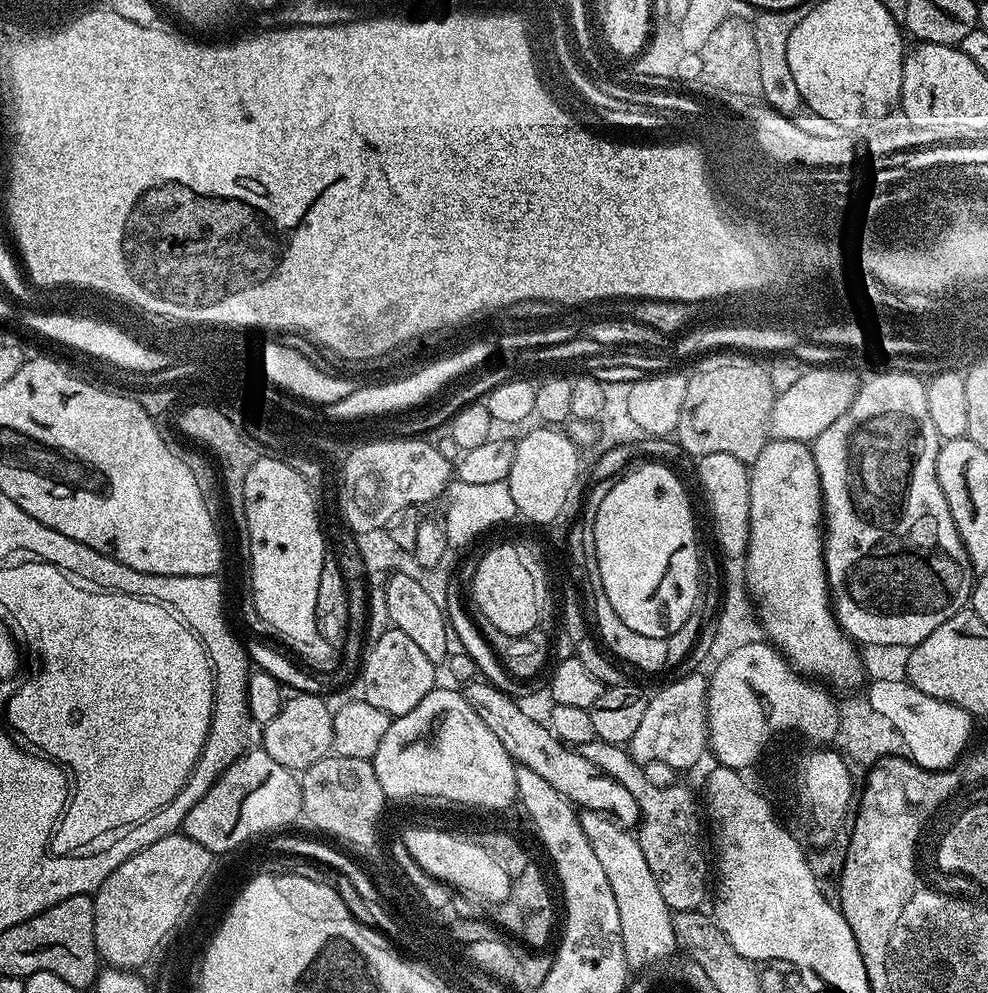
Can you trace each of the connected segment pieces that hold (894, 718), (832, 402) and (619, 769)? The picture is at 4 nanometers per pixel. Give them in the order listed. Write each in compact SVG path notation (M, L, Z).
M907 679L900 681L876 681L868 684L866 699L874 710L894 726L899 736L899 743L908 747L907 755L923 768L931 771L949 769L969 747L968 739L972 736L972 715L969 709L938 698L930 698L909 684Z
M812 366L801 371L798 382L779 393L770 410L768 434L773 440L803 440L814 442L830 422L842 418L854 402L858 379L852 372L837 366Z
M595 739L579 745L578 750L582 758L594 762L597 770L614 778L634 794L640 811L638 839L642 854L646 854L646 866L650 866L650 874L654 874L654 882L658 882L662 902L666 902L673 913L699 909L704 895L710 892L710 860L704 857L704 844L700 841L702 812L696 809L697 793L695 796L683 782L665 789L655 787L647 780L643 767L637 764L627 747Z

